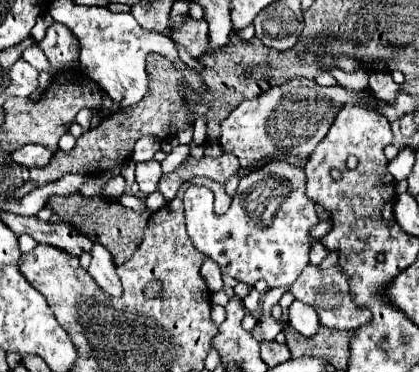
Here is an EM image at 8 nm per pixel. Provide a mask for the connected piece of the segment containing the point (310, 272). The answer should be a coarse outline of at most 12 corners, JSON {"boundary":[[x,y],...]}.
{"boundary":[[307,265],[291,285],[327,329],[365,325],[369,309],[353,305],[339,265]]}

